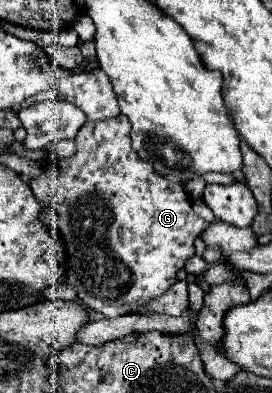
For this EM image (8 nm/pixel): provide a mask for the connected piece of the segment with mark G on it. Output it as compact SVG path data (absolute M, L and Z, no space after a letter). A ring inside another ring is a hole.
M125 116L87 122L75 138L75 154L71 158L53 158L49 174L31 180L35 198L45 206L41 220L53 232L53 238L65 248L67 270L65 284L77 292L83 306L107 316L125 316L167 292L175 282L185 260L195 254L193 240L209 226L207 220L193 212L191 198L181 184L171 184L153 172L131 148L129 120Z

